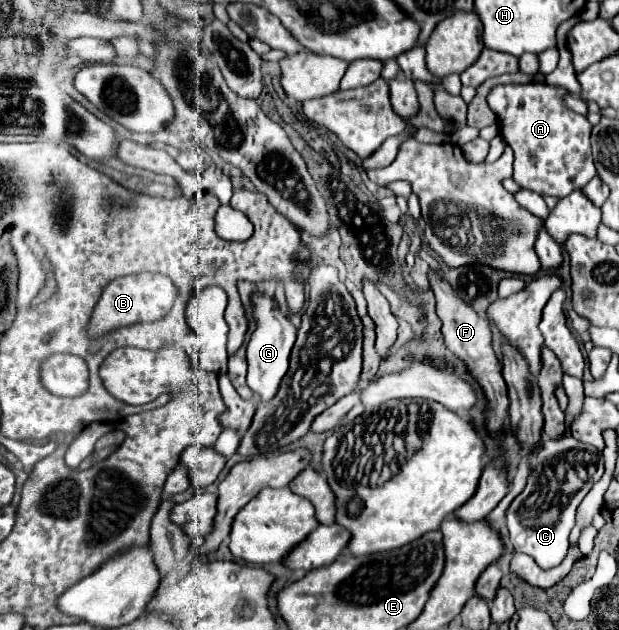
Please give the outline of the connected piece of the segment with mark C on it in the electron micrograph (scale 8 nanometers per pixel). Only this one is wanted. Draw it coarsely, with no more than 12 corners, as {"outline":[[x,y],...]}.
{"outline":[[545,438],[507,508],[515,552],[541,568],[565,558],[575,510],[603,456]]}

